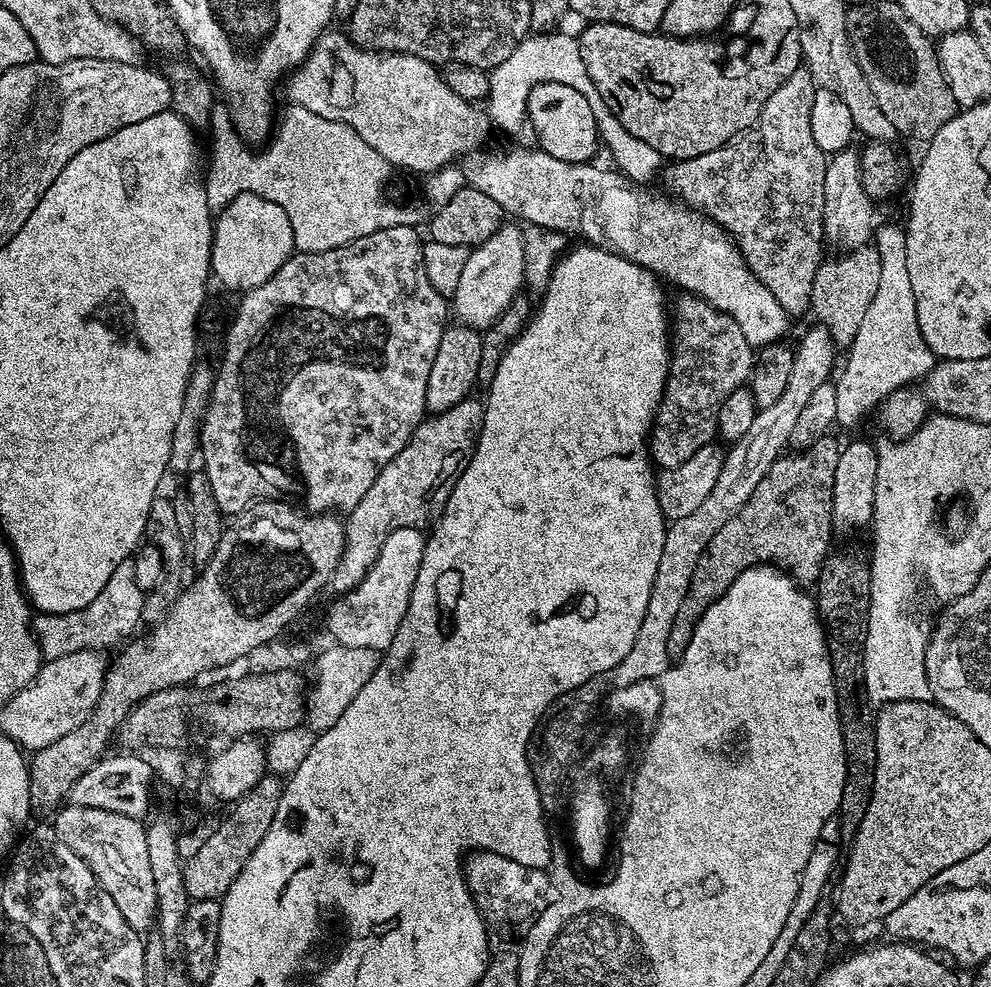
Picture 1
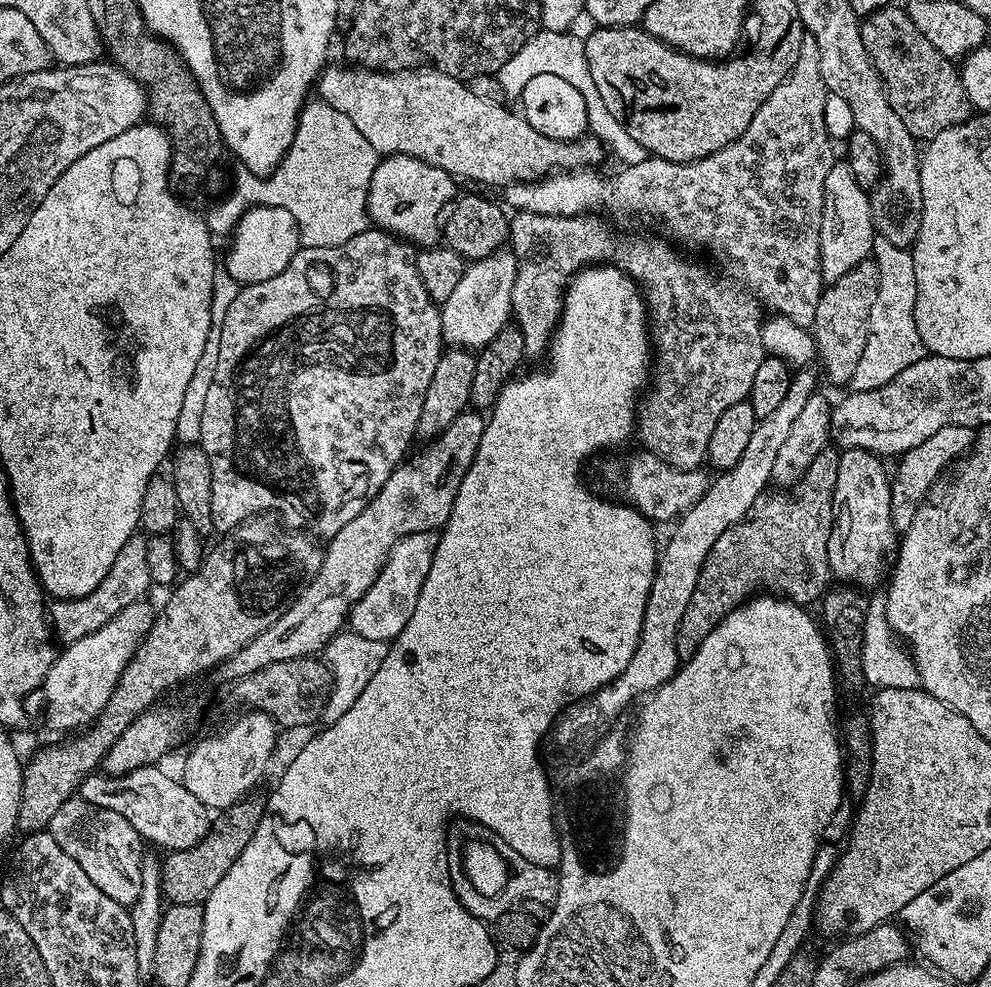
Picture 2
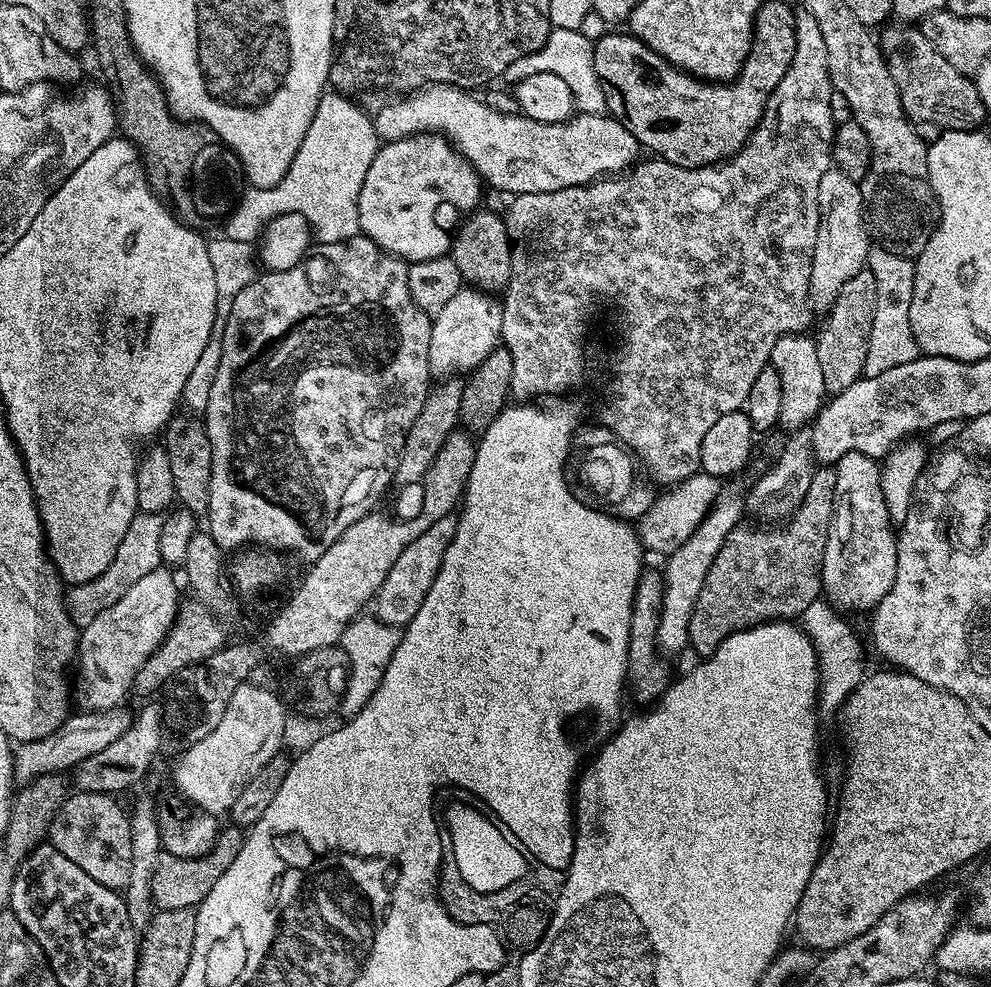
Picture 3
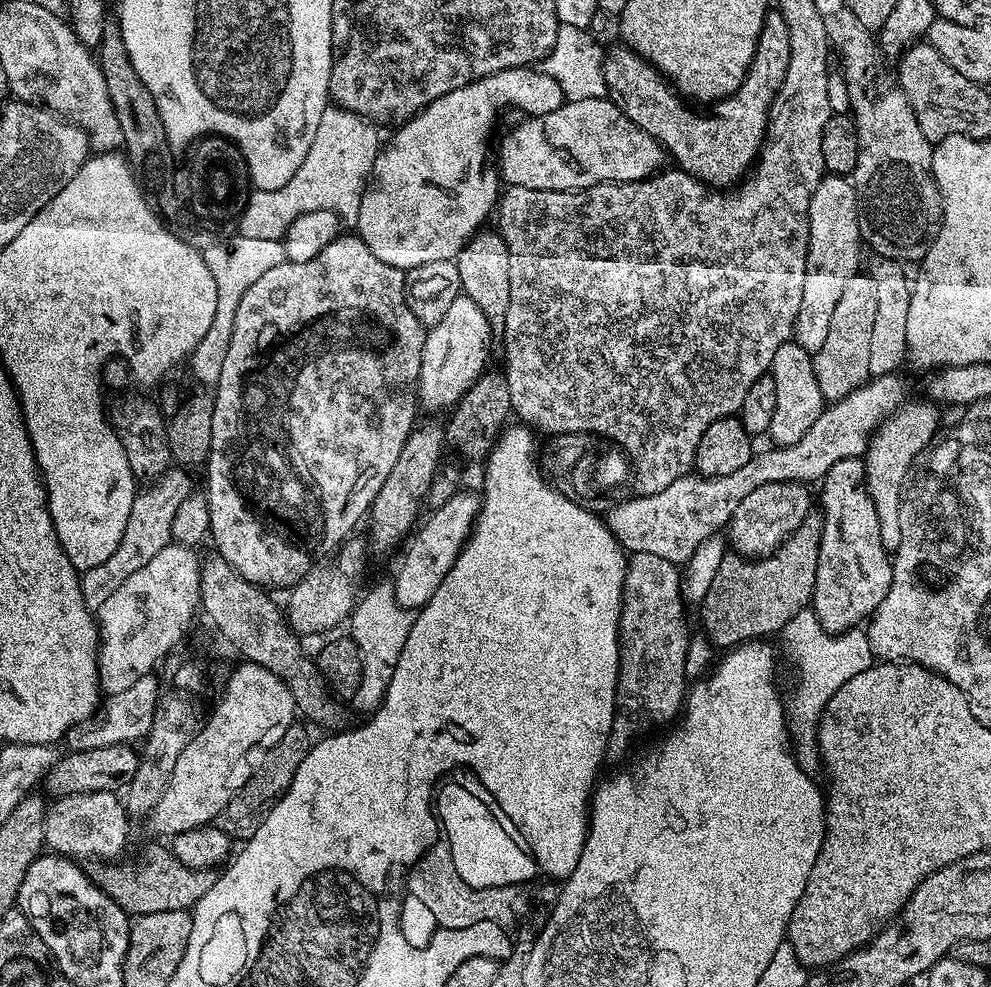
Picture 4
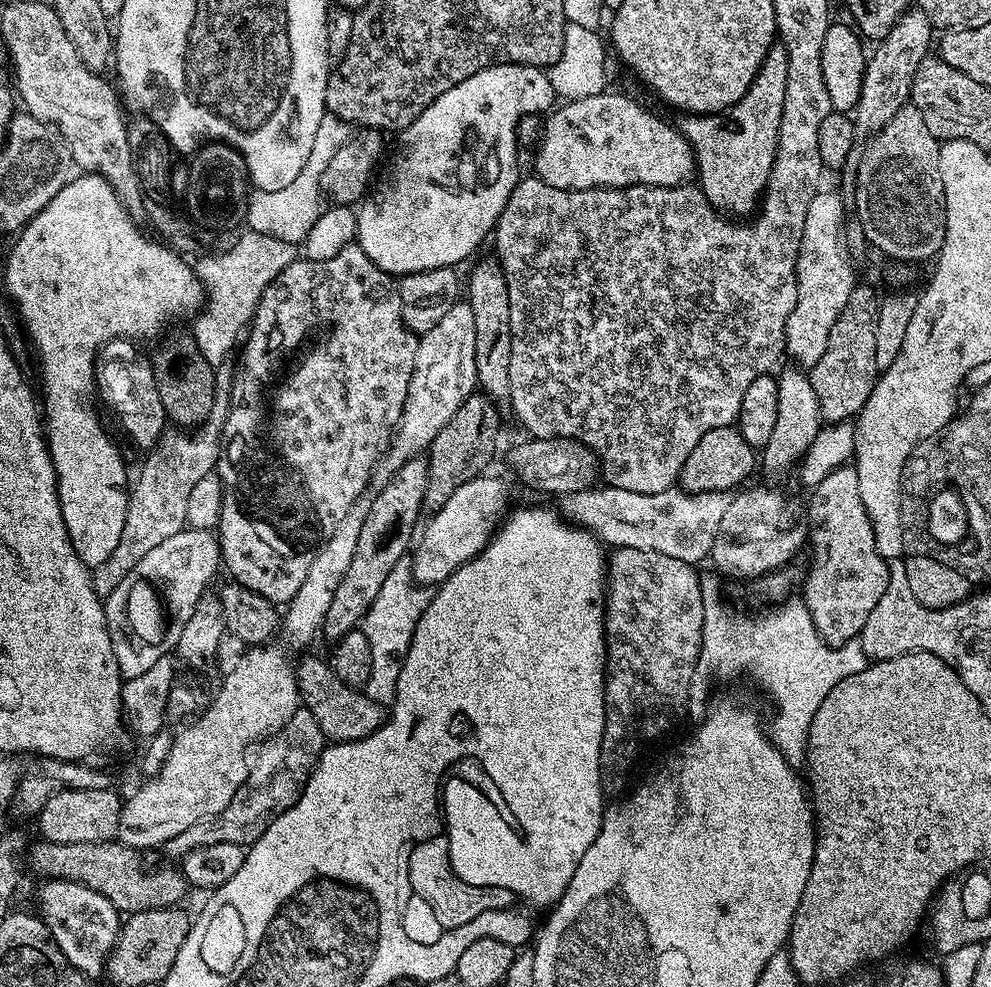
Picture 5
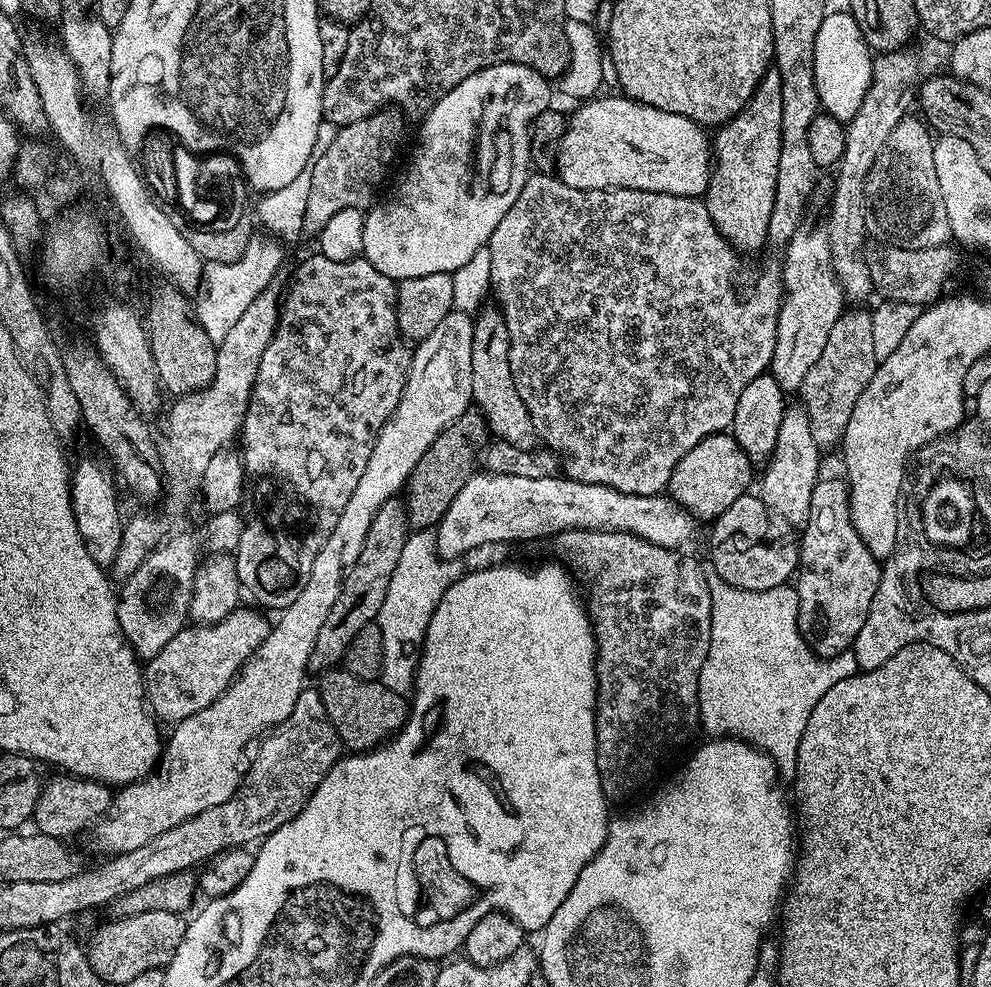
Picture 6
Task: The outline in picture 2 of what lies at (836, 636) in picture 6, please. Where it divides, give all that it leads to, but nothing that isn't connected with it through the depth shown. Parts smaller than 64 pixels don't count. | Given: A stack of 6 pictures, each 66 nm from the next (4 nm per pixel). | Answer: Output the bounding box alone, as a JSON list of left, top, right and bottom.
[828,448,892,590]

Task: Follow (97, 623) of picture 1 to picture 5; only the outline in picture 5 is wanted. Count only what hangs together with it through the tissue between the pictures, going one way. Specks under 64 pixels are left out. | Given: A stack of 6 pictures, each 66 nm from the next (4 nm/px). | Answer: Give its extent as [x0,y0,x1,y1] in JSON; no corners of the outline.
[92,374,232,598]

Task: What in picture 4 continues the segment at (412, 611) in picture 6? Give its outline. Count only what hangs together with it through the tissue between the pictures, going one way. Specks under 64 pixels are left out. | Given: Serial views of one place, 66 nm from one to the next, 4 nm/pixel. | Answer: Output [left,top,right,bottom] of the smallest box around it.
[350,583,413,714]

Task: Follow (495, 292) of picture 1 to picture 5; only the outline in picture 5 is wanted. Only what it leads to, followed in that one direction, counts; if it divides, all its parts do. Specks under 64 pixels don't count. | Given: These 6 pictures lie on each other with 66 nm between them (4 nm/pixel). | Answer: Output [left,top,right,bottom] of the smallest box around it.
[374,302,477,482]

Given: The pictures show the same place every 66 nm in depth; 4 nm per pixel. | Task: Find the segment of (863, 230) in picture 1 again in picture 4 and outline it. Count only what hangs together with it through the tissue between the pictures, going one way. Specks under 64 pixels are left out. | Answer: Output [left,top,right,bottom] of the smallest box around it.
[794,174,861,354]

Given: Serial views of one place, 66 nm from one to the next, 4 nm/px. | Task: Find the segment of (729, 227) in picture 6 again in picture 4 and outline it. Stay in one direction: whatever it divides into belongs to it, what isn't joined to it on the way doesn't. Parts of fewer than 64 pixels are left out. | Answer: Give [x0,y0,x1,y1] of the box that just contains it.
[604,10,790,190]

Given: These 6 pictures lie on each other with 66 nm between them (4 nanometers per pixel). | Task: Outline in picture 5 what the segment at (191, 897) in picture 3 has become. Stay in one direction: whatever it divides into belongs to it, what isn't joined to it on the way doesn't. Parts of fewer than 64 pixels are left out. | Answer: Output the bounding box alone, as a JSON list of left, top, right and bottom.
[26,838,190,914]

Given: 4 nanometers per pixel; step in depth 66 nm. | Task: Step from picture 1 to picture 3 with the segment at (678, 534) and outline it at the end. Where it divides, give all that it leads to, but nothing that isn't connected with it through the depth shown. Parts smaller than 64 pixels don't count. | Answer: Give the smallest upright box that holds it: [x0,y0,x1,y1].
[656,495,746,654]

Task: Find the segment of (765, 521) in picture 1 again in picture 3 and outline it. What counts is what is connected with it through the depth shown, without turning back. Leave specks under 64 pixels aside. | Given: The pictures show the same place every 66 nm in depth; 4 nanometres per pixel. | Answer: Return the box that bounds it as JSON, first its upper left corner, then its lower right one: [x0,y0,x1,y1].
[688,467,835,657]

